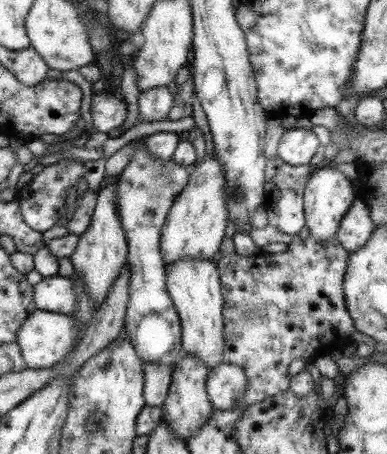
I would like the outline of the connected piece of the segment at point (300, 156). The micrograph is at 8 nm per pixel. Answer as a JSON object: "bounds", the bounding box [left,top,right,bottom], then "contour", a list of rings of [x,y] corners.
{"bounds":[276,128,320,166],"contour":[[[292,128],[281,135],[276,155],[289,166],[309,165],[320,152],[318,140],[311,129]]]}

